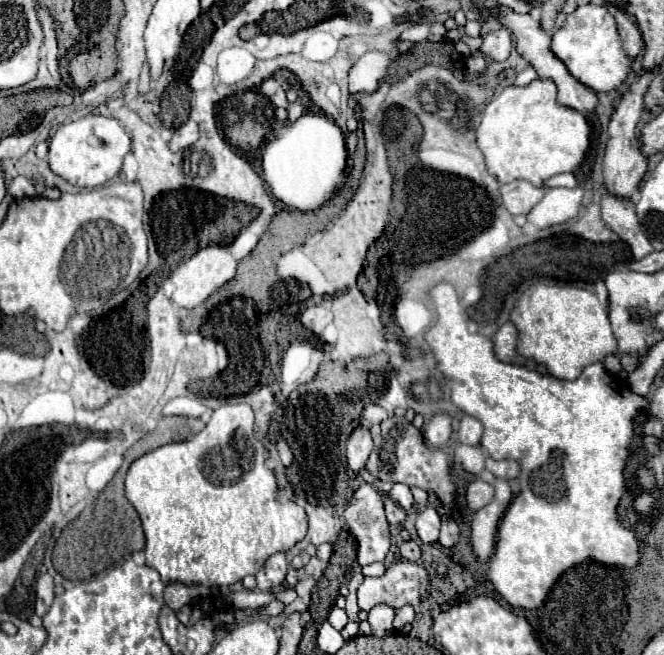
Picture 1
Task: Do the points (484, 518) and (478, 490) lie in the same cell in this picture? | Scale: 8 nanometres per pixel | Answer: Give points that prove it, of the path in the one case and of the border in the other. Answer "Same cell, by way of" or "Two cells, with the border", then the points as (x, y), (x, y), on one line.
Two cells, with the border (473, 513), (486, 507), (493, 501), (495, 492), (491, 481)

